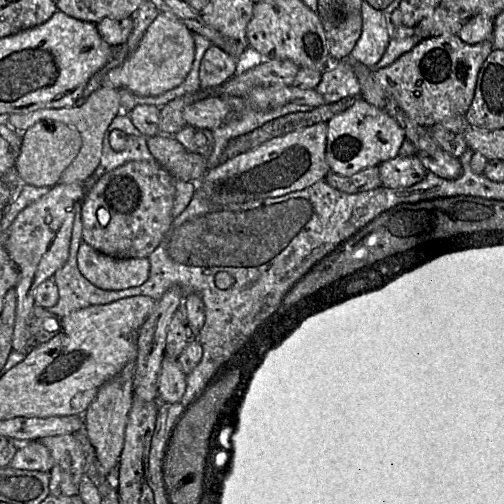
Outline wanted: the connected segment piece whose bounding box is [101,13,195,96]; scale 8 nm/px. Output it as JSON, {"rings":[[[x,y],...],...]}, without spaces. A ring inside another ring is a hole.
{"rings":[[[159,13],[149,25],[137,48],[103,77],[101,87],[127,89],[139,96],[156,96],[179,86],[191,70],[195,44],[186,25],[169,13]]]}

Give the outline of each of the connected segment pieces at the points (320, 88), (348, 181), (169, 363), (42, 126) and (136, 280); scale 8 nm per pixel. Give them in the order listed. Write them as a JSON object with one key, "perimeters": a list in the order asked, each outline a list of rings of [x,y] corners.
{"perimeters":[[[[346,60],[336,61],[329,65],[322,72],[322,78],[315,90],[322,95],[325,103],[360,96],[359,81]]],[[[378,165],[360,170],[350,176],[341,176],[330,172],[324,180],[333,188],[349,194],[382,186]]],[[[164,357],[159,373],[157,400],[159,402],[180,402],[186,389],[186,374],[177,358]]],[[[38,121],[21,135],[21,149],[15,164],[20,184],[37,187],[56,185],[60,181],[63,171],[75,159],[82,146],[81,133],[77,128],[60,121]]],[[[82,241],[77,252],[81,274],[104,290],[123,290],[143,284],[149,277],[150,262],[144,258],[114,258]]]]}

